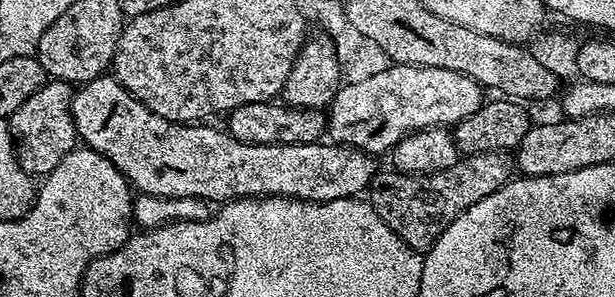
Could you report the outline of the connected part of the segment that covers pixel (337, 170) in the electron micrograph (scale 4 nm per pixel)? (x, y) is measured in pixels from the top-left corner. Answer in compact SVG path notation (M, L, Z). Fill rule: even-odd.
M110 73L84 82L71 95L71 111L75 133L82 145L104 154L126 176L140 194L162 198L206 198L212 204L236 198L300 198L303 202L328 202L362 195L375 179L376 159L352 146L340 146L327 140L294 142L293 144L249 144L228 134L226 129L211 124L170 122L152 112L137 96L133 96Z

